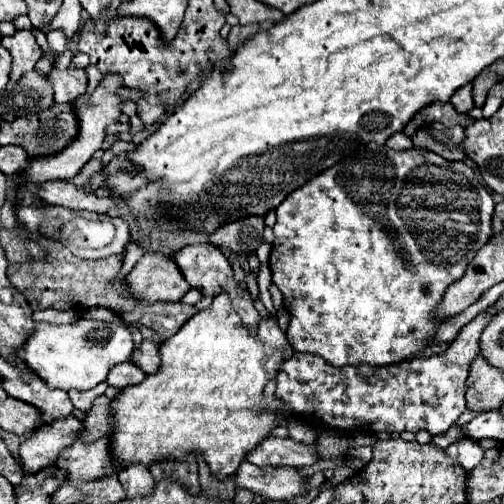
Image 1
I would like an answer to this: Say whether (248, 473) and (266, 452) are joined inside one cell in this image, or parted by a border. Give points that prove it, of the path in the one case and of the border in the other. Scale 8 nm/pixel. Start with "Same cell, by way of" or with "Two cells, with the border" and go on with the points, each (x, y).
Two cells, with the border (245, 459), (248, 462), (255, 464), (256, 466), (261, 466), (262, 468), (268, 466), (287, 466), (294, 467), (297, 469)

